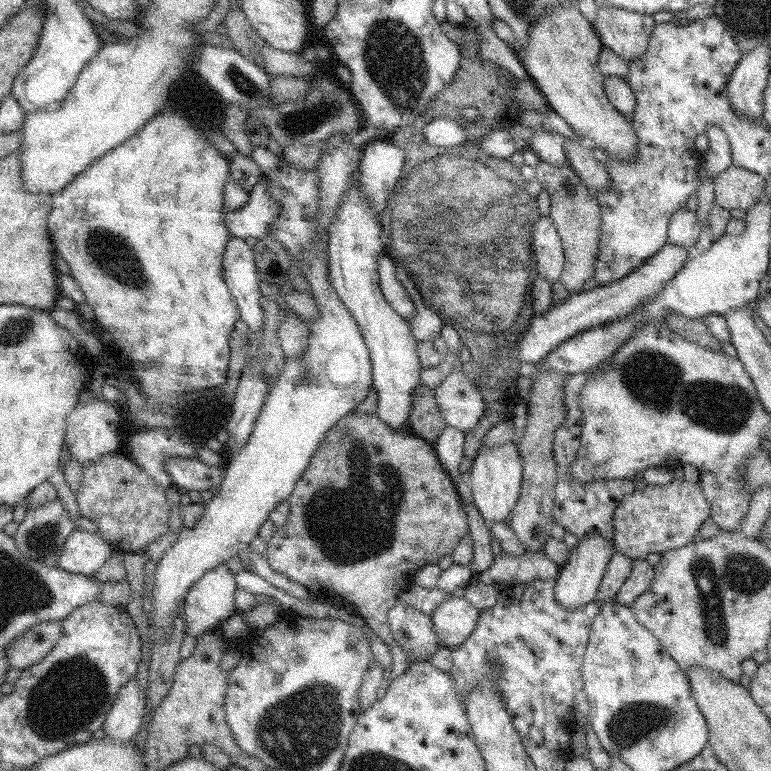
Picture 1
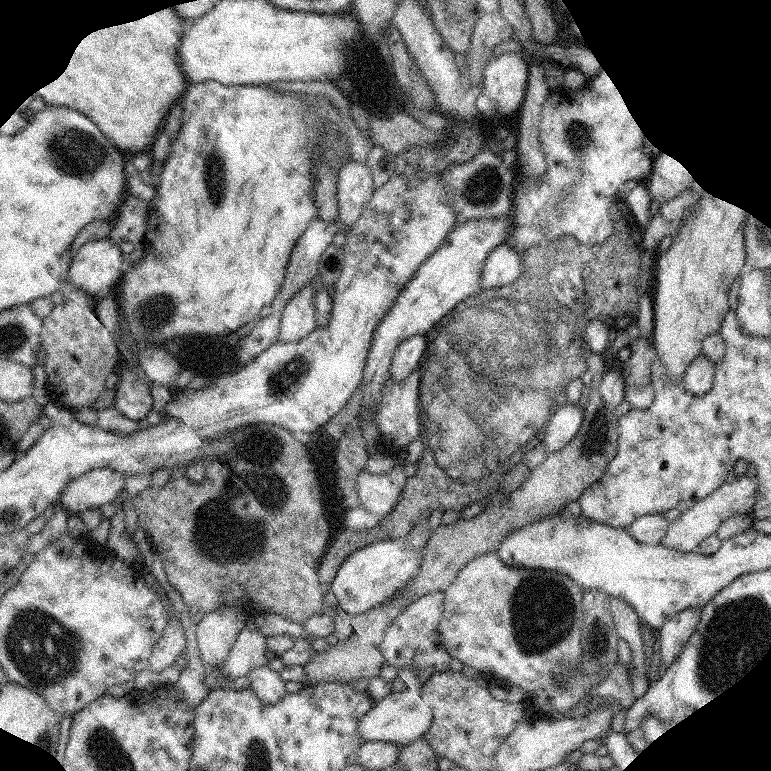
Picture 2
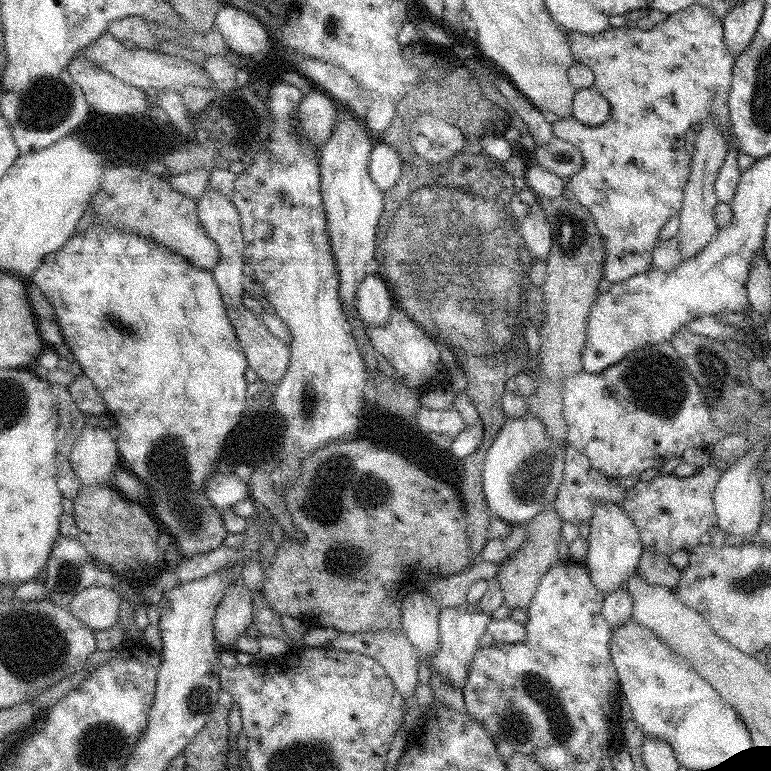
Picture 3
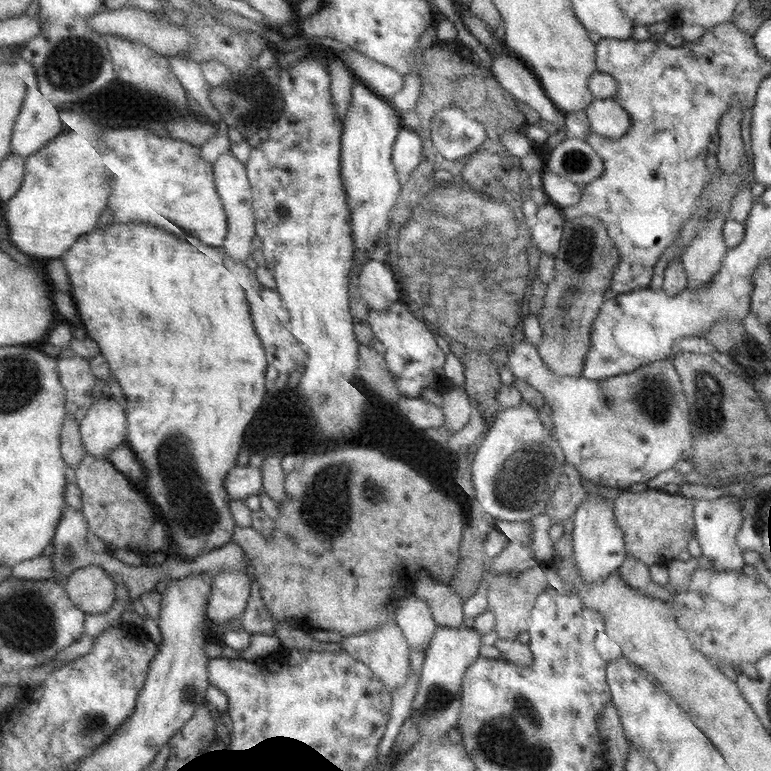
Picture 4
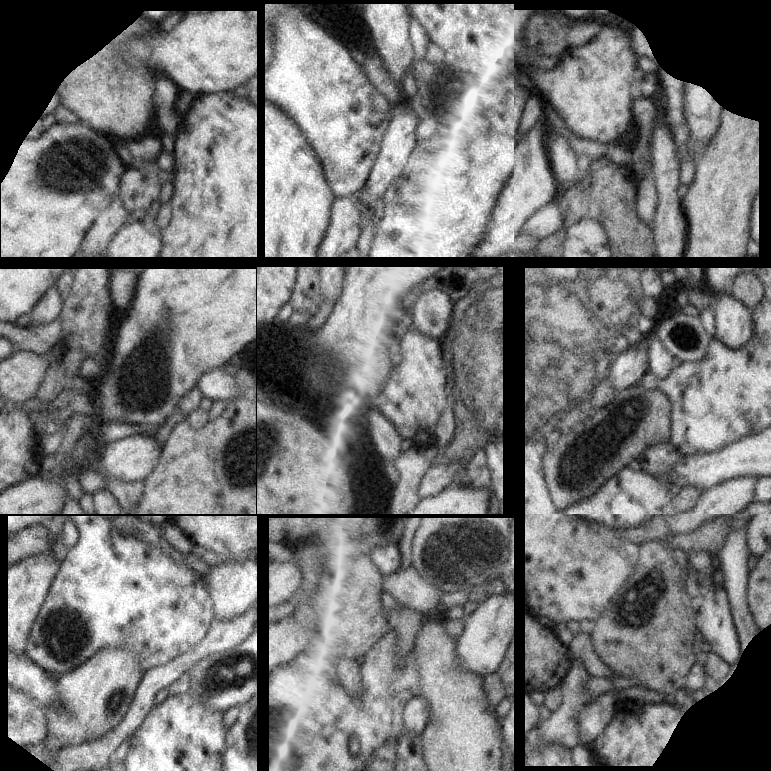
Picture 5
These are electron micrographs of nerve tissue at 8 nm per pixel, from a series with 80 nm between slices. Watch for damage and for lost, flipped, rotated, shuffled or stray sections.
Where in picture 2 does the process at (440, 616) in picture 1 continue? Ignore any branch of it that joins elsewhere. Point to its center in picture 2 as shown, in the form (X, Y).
(267, 685)

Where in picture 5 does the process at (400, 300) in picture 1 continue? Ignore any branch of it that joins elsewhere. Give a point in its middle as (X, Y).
(432, 315)

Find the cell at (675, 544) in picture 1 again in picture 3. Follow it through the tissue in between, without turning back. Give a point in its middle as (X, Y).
(672, 513)

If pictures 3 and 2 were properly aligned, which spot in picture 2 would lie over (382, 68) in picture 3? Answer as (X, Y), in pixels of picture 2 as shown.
(579, 198)

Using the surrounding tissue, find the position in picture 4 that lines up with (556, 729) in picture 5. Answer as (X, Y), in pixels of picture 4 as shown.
(715, 568)

